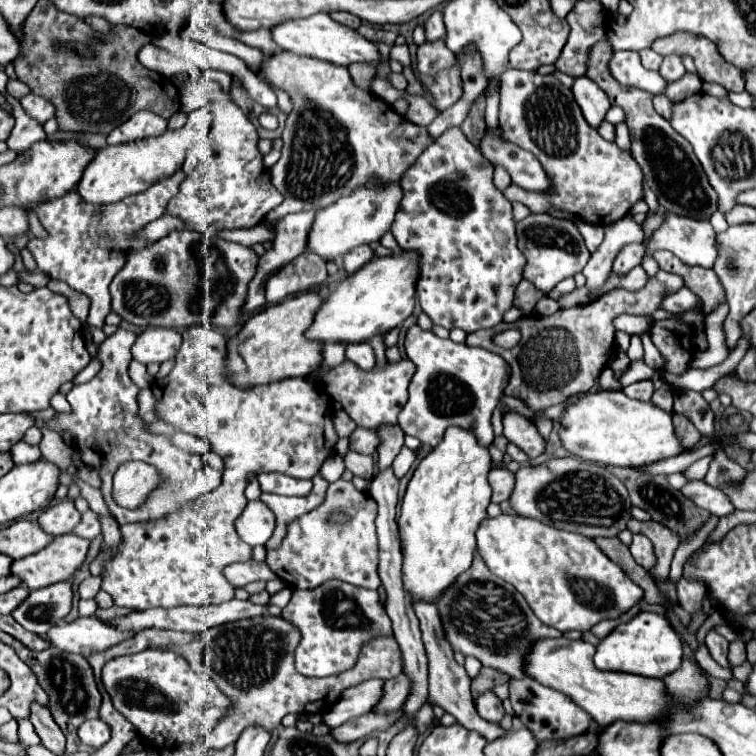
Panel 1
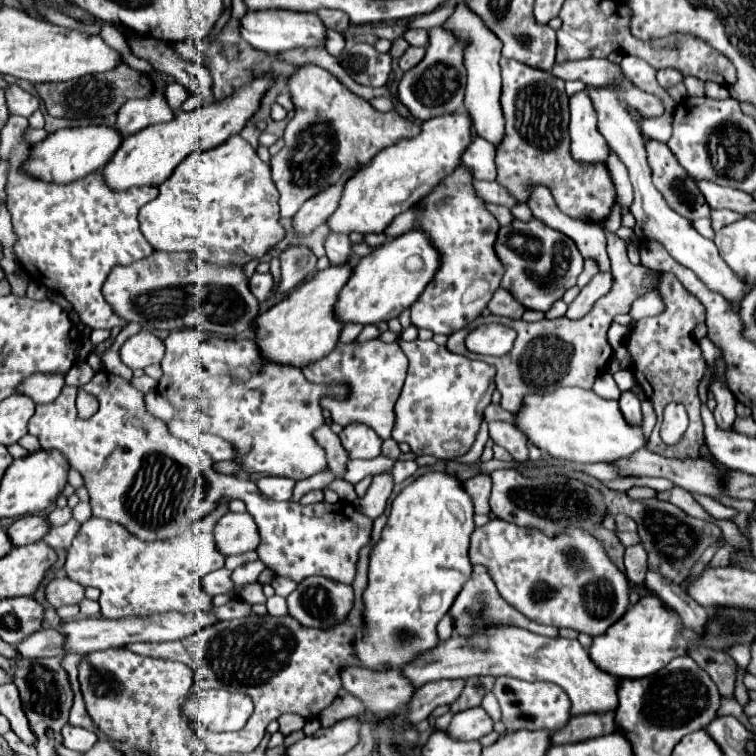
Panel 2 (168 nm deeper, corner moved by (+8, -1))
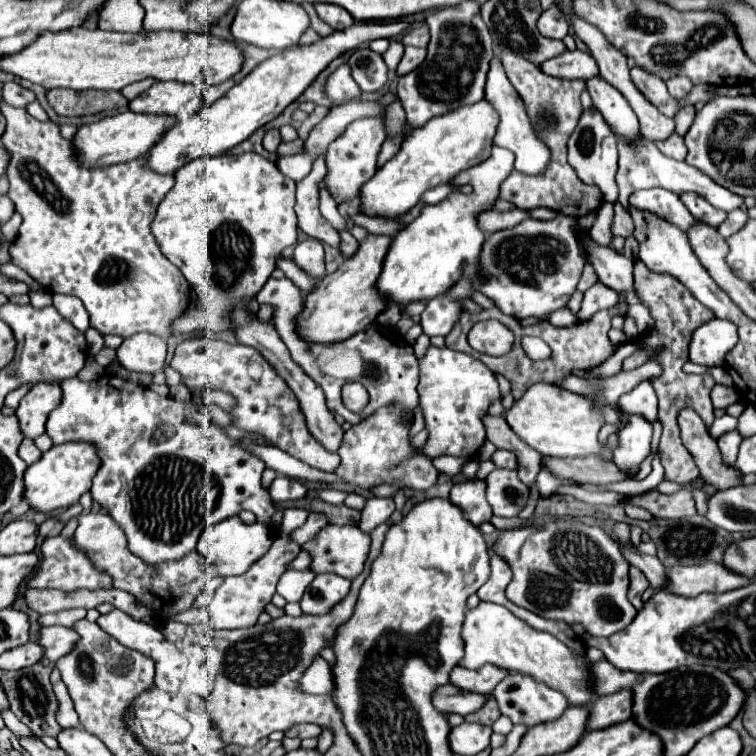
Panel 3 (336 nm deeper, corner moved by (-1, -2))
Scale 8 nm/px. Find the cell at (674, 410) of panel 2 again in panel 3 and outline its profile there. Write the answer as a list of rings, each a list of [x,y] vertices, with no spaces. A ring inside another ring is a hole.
[[[686,407],[678,415],[678,425],[682,433],[682,443],[690,451],[690,455],[694,455],[694,461],[700,469],[700,475],[706,479],[706,483],[716,485],[718,491],[736,487],[740,483],[742,473],[738,469],[734,471],[722,465],[718,445],[708,435],[706,425],[702,423],[700,415],[694,409]]]

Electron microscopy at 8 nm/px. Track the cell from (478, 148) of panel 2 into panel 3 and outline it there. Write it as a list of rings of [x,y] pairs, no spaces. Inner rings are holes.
[[[492,147],[490,159],[476,167],[470,167],[450,183],[452,187],[472,185],[472,193],[450,193],[438,205],[428,205],[422,213],[392,239],[382,275],[378,279],[378,291],[386,293],[390,301],[410,303],[418,299],[434,299],[452,287],[464,273],[464,267],[474,265],[484,243],[484,233],[478,227],[478,215],[490,211],[500,195],[500,185],[512,173],[514,155],[502,147]]]

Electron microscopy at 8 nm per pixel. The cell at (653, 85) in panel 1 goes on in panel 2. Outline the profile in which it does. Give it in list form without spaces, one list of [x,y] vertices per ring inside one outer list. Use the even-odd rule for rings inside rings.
[[[587,58],[577,62],[555,64],[551,74],[555,74],[561,80],[581,80],[583,84],[593,86],[609,86],[625,78],[625,74],[621,74],[621,66],[607,58]]]

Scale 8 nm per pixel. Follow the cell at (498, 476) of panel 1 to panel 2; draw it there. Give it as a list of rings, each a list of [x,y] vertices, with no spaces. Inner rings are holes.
[[[479,474],[463,482],[465,490],[469,490],[469,496],[473,498],[475,512],[477,514],[489,514],[489,494],[491,494],[491,478],[489,474]]]

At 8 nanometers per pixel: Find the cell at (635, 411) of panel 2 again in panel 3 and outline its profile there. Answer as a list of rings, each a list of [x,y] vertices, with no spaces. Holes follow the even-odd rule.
[[[630,415],[630,423],[618,433],[618,447],[614,449],[614,465],[628,477],[634,479],[640,471],[640,463],[650,453],[652,425],[638,415]]]

